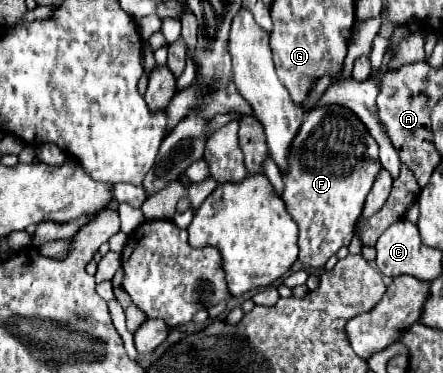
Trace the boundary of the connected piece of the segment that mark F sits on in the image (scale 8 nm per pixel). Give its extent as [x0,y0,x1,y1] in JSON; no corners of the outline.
[281,107,381,267]

